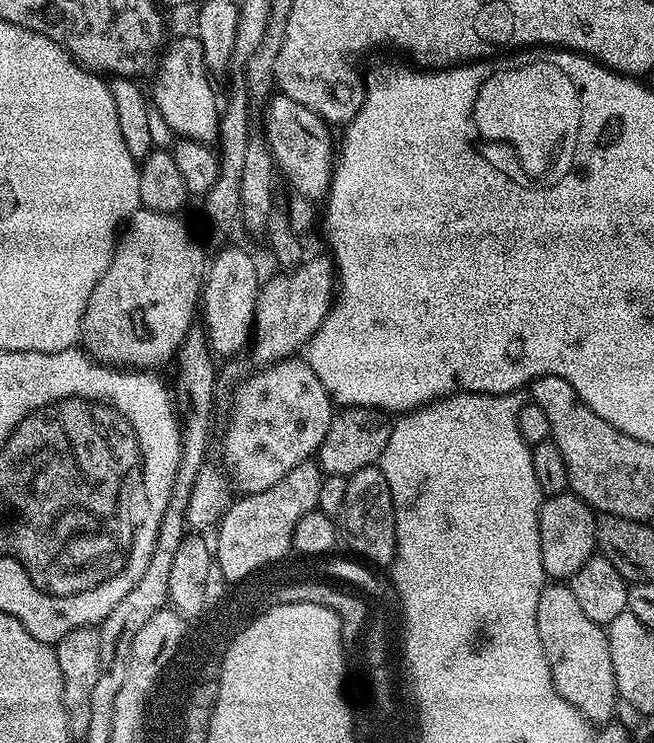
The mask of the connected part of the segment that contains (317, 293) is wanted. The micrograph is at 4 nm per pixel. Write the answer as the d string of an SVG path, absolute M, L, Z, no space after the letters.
M327 255L317 260L305 259L300 267L280 275L284 276L272 276L269 280L267 277L256 296L256 319L250 341L250 353L256 366L276 364L279 360L295 357L307 345L318 326L322 326L332 308L338 277Z

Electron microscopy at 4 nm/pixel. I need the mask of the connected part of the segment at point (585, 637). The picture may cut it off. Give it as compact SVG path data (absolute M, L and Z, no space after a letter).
M548 582L540 592L536 603L536 621L538 622L538 638L552 675L554 686L570 706L574 706L593 726L603 726L613 719L612 711L618 705L616 679L614 678L614 662L610 662L610 646L607 631L601 625L590 622L586 613L579 608L574 599L571 587L564 582Z

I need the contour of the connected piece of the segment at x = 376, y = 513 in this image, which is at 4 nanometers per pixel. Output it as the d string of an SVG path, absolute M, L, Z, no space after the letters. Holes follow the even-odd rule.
M378 466L363 468L348 477L346 502L342 513L342 540L349 544L357 557L365 556L369 565L391 565L396 554L394 502L390 486ZM344 520L344 524L343 524Z

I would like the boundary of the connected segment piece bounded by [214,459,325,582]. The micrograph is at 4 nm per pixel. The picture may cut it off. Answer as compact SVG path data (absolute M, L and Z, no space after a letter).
M315 459L304 460L282 482L270 486L270 490L250 492L233 499L215 529L214 564L228 580L239 582L247 579L248 569L263 564L273 556L284 552L292 524L306 514L317 511L318 493L322 491L324 470Z

